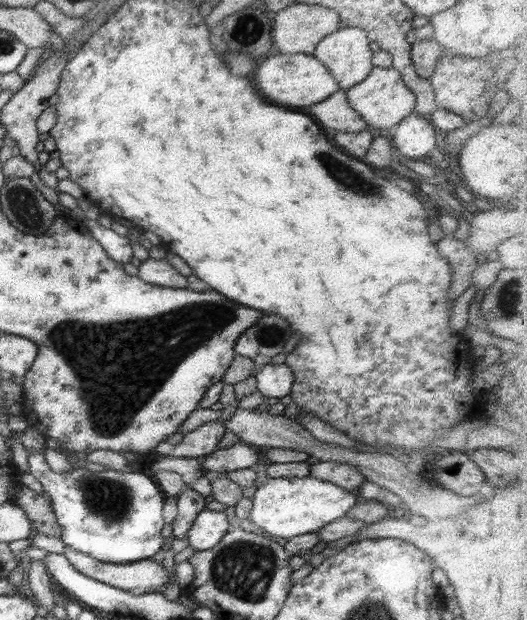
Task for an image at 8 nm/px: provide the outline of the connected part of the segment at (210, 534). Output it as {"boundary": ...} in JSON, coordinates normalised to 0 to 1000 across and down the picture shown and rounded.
{"boundary":[[[410,816],[389,819],[353,858],[357,881],[370,889],[391,889],[406,882],[435,855],[436,848],[421,819]]]}

